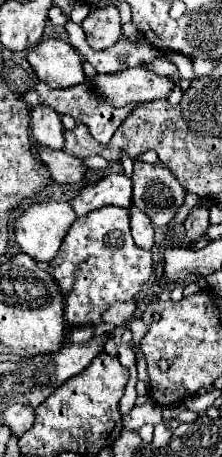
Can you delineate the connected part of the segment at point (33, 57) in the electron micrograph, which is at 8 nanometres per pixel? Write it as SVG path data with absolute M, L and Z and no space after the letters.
M39 41L35 49L29 49L27 61L31 63L39 81L47 83L53 89L65 89L85 81L81 57L67 41Z

